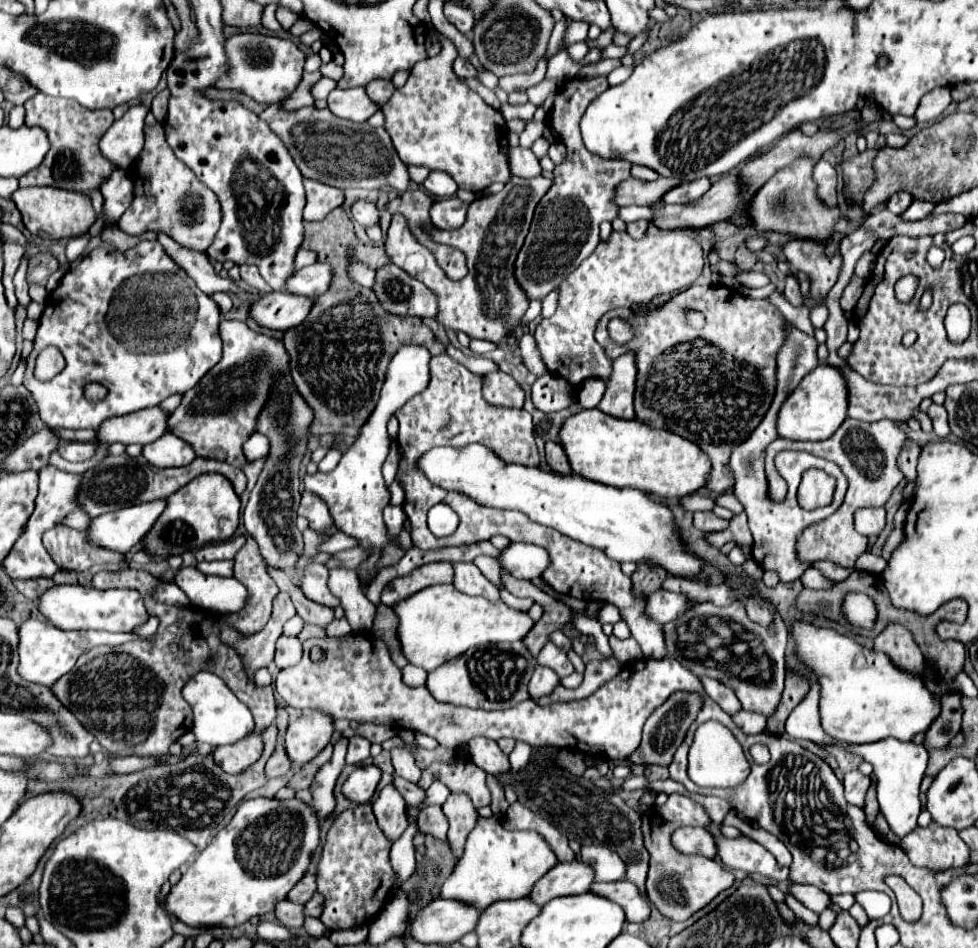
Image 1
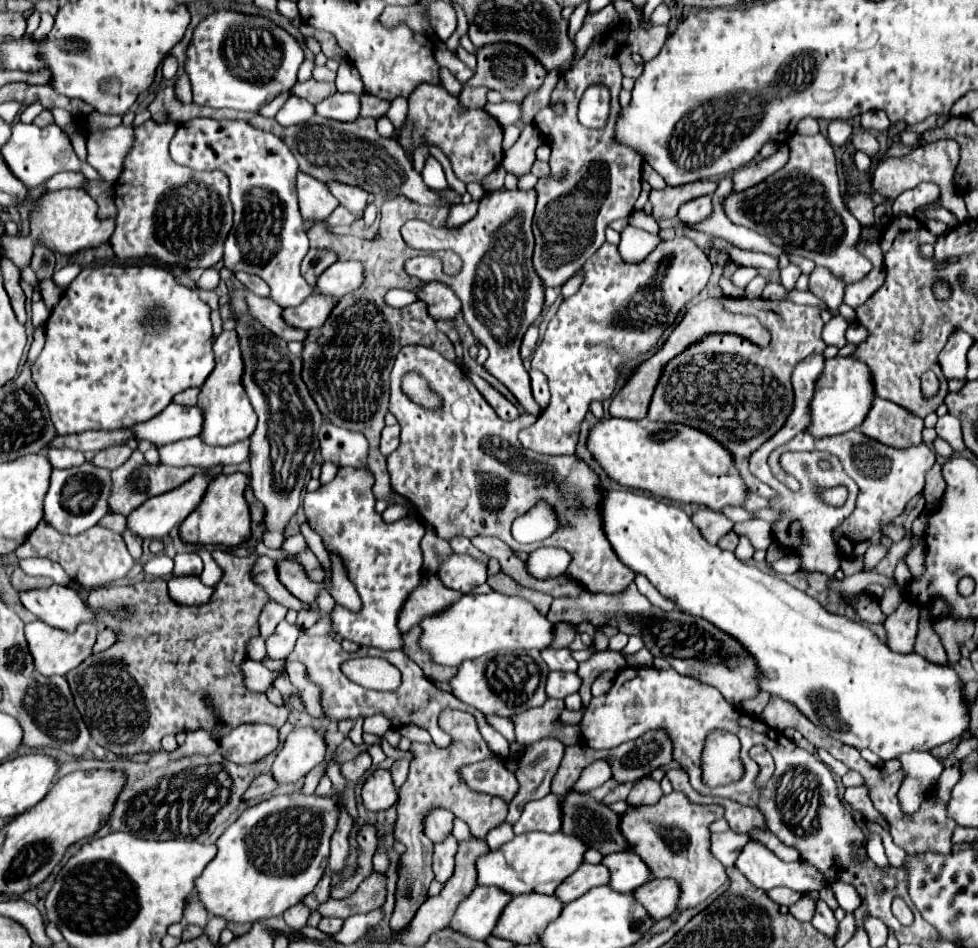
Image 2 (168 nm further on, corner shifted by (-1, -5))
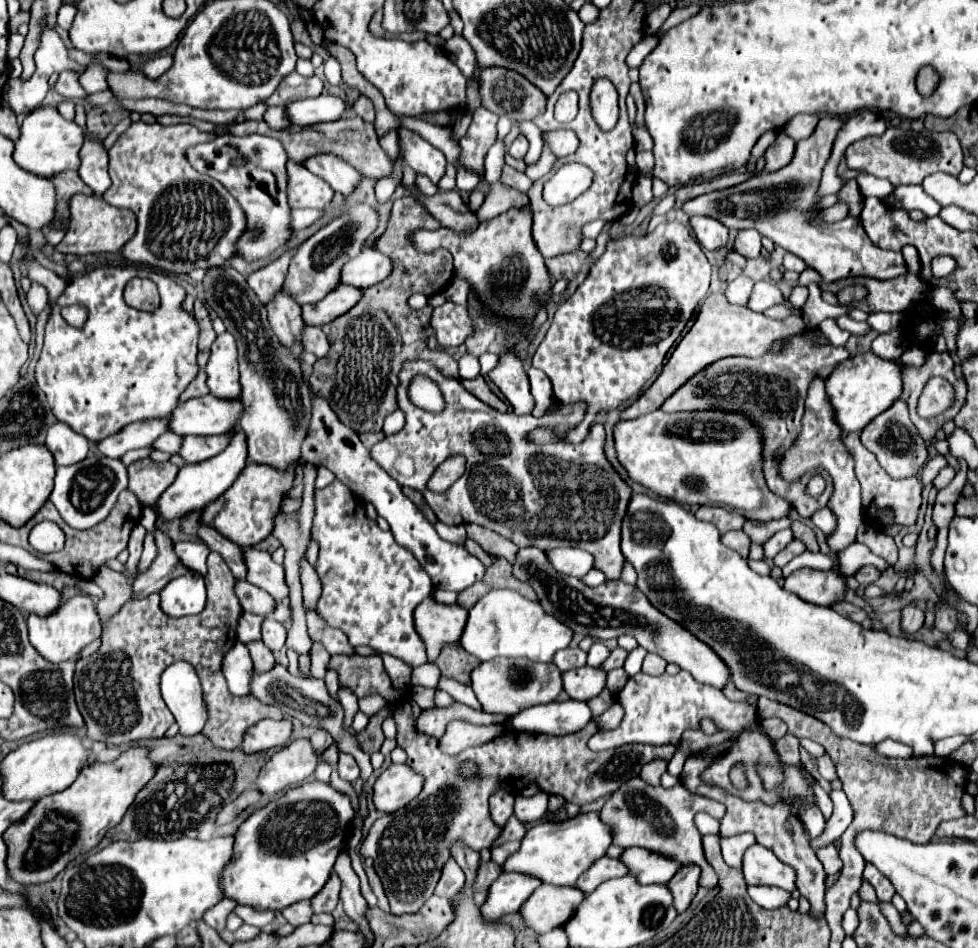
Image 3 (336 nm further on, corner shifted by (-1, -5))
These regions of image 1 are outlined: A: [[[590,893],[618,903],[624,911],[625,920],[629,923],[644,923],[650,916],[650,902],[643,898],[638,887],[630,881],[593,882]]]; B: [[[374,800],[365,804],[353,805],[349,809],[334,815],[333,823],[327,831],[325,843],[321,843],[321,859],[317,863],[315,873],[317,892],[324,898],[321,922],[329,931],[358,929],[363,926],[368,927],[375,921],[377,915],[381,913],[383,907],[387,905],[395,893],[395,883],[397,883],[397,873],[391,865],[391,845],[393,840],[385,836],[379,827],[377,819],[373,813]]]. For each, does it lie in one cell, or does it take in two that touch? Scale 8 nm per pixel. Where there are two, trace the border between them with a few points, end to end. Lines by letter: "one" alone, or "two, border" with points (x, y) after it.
A: one
B: one

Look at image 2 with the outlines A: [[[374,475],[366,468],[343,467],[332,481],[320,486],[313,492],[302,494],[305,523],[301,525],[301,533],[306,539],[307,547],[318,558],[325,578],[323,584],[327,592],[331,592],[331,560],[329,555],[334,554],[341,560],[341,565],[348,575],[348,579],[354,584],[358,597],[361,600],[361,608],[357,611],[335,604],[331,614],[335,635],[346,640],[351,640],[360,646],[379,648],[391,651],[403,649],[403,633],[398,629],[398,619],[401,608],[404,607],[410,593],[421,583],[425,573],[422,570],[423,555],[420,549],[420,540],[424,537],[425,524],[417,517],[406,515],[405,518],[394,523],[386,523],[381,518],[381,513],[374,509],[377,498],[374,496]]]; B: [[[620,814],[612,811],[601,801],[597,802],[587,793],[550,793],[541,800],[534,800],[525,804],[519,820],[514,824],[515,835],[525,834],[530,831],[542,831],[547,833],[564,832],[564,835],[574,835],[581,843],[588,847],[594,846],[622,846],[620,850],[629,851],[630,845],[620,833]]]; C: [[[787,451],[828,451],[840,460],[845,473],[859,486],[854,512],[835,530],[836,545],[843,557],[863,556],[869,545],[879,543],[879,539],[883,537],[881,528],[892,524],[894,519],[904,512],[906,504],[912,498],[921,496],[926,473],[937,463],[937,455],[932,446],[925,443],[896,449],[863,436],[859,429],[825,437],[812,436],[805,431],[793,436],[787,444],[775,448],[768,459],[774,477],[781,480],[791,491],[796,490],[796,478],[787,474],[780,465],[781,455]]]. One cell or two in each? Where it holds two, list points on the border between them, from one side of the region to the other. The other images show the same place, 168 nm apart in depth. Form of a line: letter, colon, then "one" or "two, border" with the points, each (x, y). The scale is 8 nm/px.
A: two, border (306, 522), (318, 535), (323, 546), (330, 553)
B: two, border (566, 795), (561, 802), (561, 830)
C: one

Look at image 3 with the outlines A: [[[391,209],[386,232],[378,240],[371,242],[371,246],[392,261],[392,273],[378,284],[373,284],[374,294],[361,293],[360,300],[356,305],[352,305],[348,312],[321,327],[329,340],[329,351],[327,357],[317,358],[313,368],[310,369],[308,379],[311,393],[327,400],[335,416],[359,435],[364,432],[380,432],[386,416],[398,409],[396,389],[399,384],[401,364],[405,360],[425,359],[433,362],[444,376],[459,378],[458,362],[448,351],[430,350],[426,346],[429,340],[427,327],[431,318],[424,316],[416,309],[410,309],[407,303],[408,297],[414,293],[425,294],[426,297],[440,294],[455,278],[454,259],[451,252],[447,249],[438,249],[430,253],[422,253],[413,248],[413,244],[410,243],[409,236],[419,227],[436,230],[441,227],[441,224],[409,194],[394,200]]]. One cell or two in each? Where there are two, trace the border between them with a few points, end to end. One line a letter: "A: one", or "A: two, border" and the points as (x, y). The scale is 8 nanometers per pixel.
A: one

